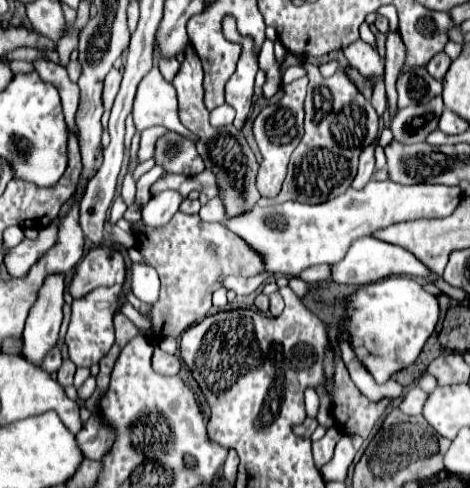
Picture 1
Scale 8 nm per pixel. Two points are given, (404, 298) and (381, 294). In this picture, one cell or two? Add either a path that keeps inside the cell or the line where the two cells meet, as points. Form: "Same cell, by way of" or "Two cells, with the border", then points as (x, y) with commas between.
Same cell, by way of (391, 301)

